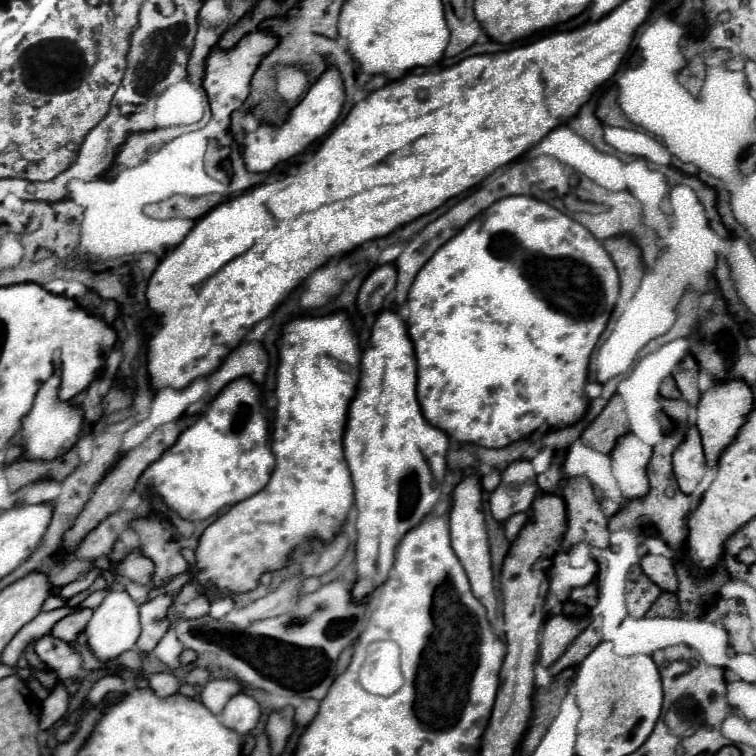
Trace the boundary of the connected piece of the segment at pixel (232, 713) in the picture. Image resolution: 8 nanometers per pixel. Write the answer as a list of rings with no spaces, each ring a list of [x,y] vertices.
[[[236,694],[220,714],[220,720],[226,728],[232,728],[238,734],[248,734],[260,718],[260,706],[252,696]]]

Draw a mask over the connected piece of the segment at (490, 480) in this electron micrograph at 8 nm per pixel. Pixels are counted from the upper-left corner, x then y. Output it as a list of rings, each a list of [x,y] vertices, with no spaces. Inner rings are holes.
[[[494,470],[491,474],[481,478],[481,484],[485,491],[492,492],[496,489],[501,482],[501,474],[499,471]]]

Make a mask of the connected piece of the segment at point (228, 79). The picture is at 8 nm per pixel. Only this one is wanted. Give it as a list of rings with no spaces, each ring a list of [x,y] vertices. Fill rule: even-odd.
[[[254,30],[244,34],[238,44],[230,50],[222,50],[218,46],[214,46],[210,50],[210,54],[204,60],[204,80],[202,80],[202,88],[208,94],[210,100],[210,110],[212,110],[212,118],[206,124],[206,130],[212,138],[220,140],[224,136],[230,134],[230,114],[238,108],[242,108],[242,104],[246,102],[248,94],[250,94],[250,80],[258,68],[258,64],[262,62],[262,58],[272,52],[276,46],[280,44],[278,36],[274,36],[272,32],[262,32],[262,30]]]

